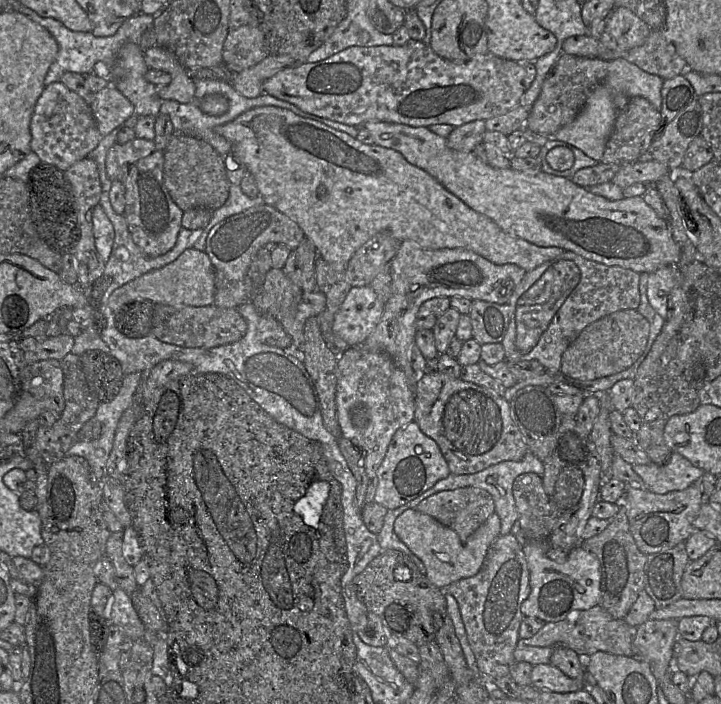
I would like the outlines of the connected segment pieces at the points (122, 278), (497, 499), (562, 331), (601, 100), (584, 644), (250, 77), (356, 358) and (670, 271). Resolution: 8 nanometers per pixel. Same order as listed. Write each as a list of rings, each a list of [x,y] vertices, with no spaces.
[[[115,128],[111,133],[107,136],[104,136],[102,140],[99,142],[99,145],[95,150],[93,150],[89,157],[91,157],[97,164],[100,182],[101,182],[101,197],[100,197],[100,205],[103,207],[106,215],[112,222],[115,230],[115,238],[113,243],[112,252],[109,260],[105,263],[104,269],[104,278],[110,279],[111,287],[122,287],[122,285],[126,285],[141,276],[155,270],[159,270],[166,265],[175,261],[186,249],[190,249],[194,247],[194,244],[197,242],[199,237],[202,235],[202,229],[189,230],[184,227],[181,228],[175,246],[167,253],[157,256],[150,257],[145,254],[133,241],[131,232],[128,227],[128,223],[126,218],[122,214],[116,213],[113,209],[111,200],[110,200],[110,190],[112,181],[107,175],[106,172],[106,157],[109,149],[117,143],[117,128]]]
[[[528,452],[519,461],[503,461],[487,467],[473,474],[453,474],[450,473],[446,478],[443,478],[436,482],[430,489],[429,496],[443,490],[453,490],[462,487],[478,487],[486,490],[491,494],[495,503],[495,512],[498,514],[501,521],[501,536],[511,533],[514,523],[518,520],[518,512],[515,506],[515,500],[513,497],[512,489],[515,479],[525,473],[536,473],[542,477],[544,473],[544,464],[536,455],[532,452]]]
[[[563,251],[560,256],[541,264],[533,270],[526,272],[522,281],[515,287],[513,294],[507,303],[513,308],[513,313],[507,332],[501,342],[506,355],[505,360],[510,360],[513,362],[537,360],[550,373],[560,372],[563,353],[588,325],[614,312],[627,309],[636,310],[638,308],[640,304],[639,280],[640,273],[635,272],[631,269],[623,268],[620,266],[608,266],[606,264],[588,260],[571,251]]]
[[[618,58],[618,59],[614,59],[614,60],[611,60],[609,61],[608,63],[608,69],[607,69],[607,73],[606,73],[606,76],[605,78],[603,79],[603,81],[601,83],[599,83],[595,89],[591,92],[591,94],[589,95],[589,97],[587,98],[586,102],[585,102],[585,105],[584,107],[582,108],[582,110],[579,112],[579,114],[577,115],[577,117],[575,118],[575,120],[573,122],[571,122],[570,124],[562,127],[561,129],[559,129],[553,136],[547,136],[547,137],[553,137],[553,139],[555,140],[559,140],[559,141],[562,141],[562,142],[565,142],[567,144],[570,144],[574,147],[576,147],[577,149],[581,150],[584,154],[586,154],[588,157],[594,159],[595,161],[597,161],[598,163],[600,162],[603,154],[604,154],[604,151],[605,151],[605,147],[606,147],[606,143],[607,143],[607,140],[609,139],[612,131],[613,131],[613,128],[614,128],[614,124],[615,124],[615,120],[617,118],[617,115],[619,113],[619,111],[621,109],[623,109],[627,102],[629,101],[629,99],[633,98],[633,97],[642,97],[642,98],[645,98],[647,99],[657,110],[660,111],[661,109],[661,101],[662,101],[662,97],[661,97],[661,88],[662,88],[662,85],[663,85],[663,82],[664,82],[664,79],[662,79],[661,77],[659,77],[658,75],[654,75],[654,74],[649,74],[645,71],[643,71],[642,69],[640,69],[638,66],[636,66],[635,64],[633,63],[630,63],[622,58]]]
[[[597,605],[588,610],[572,611],[562,621],[546,623],[531,638],[520,639],[513,656],[517,663],[528,662],[532,666],[536,666],[549,664],[555,649],[568,648],[579,656],[581,664],[586,668],[589,657],[596,652],[633,657],[635,629],[627,624],[625,619],[612,617],[601,605]]]
[[[269,55],[253,67],[232,74],[232,87],[247,98],[256,98],[264,93],[265,80],[293,64],[293,59],[288,55]]]
[[[351,346],[339,355],[337,361],[336,407],[342,436],[349,439],[363,454],[363,464],[368,477],[366,502],[375,501],[377,471],[391,440],[400,427],[415,421],[414,388],[388,354],[372,353],[362,349],[361,346]]]
[[[665,266],[648,273],[648,301],[665,322],[668,317],[668,297],[676,284],[680,284],[680,272],[676,266]]]

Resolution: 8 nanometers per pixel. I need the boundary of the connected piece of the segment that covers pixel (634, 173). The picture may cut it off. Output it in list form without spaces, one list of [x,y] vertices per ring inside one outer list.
[[[657,161],[633,162],[622,165],[612,179],[612,183],[624,189],[636,183],[655,184],[662,176],[667,175],[668,166]]]

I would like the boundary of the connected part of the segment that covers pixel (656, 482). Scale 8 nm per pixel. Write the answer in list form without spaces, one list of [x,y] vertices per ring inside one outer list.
[[[671,452],[663,465],[650,462],[645,465],[632,465],[632,468],[642,479],[644,486],[657,494],[684,490],[705,472],[676,452]]]

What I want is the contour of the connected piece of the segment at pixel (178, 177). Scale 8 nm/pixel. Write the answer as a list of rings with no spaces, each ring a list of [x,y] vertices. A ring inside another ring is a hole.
[[[182,133],[173,134],[164,151],[163,174],[172,200],[184,212],[194,208],[215,211],[229,197],[231,183],[221,156],[210,144],[199,138]]]

